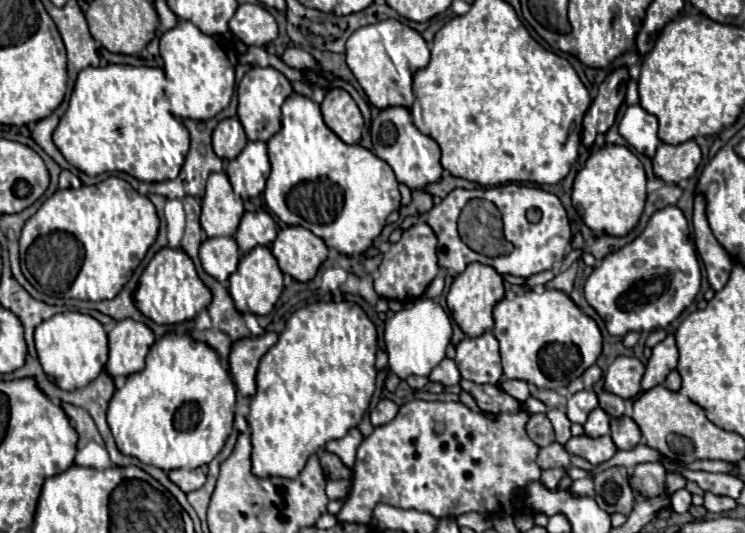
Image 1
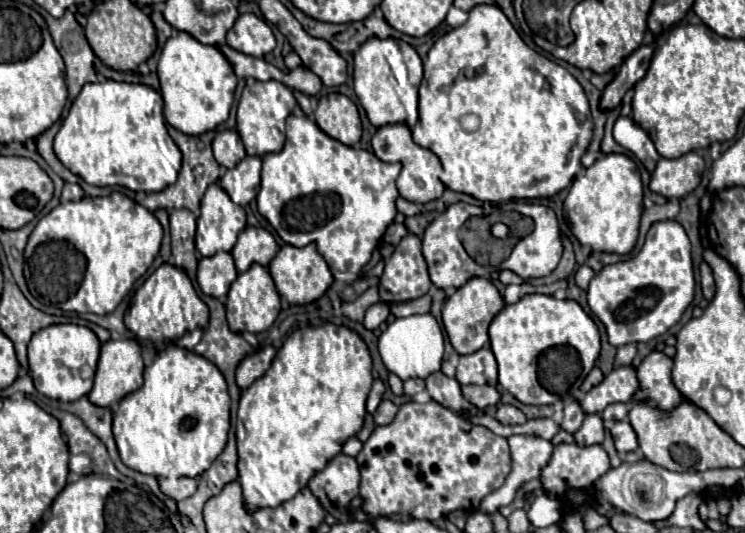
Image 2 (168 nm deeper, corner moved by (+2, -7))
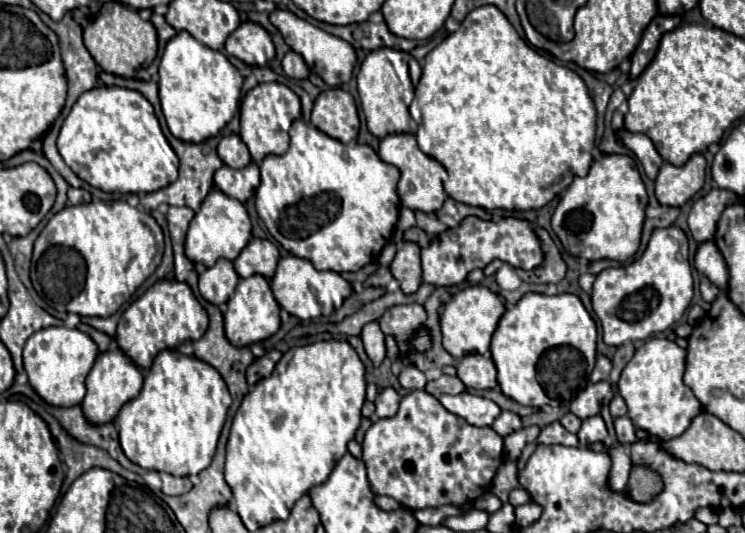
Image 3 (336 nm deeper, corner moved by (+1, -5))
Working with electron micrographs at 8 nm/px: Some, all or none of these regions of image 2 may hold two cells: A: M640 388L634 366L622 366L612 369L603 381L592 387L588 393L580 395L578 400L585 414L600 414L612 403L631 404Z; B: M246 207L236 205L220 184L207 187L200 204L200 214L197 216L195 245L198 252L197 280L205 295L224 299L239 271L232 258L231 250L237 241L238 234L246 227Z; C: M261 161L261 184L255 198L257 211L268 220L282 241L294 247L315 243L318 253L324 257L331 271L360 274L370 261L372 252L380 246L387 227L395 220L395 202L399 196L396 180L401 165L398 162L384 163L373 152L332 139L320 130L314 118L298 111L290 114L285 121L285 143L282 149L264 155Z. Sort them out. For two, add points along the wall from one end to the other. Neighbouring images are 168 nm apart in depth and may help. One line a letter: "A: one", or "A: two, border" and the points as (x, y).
A: one
B: two, border (230, 252), (220, 250), (200, 257)
C: one

